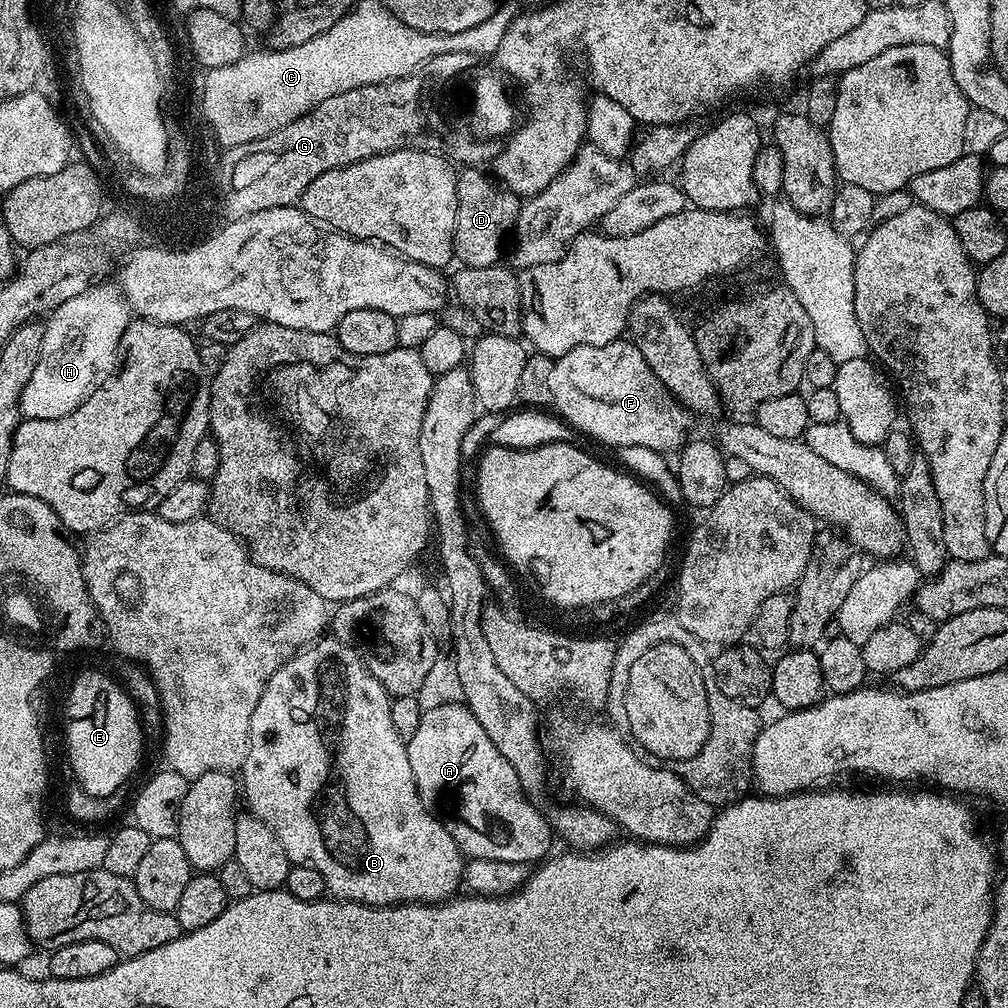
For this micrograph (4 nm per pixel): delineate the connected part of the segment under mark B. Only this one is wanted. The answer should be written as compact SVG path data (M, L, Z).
M321 638L314 644L291 656L282 667L266 682L254 714L250 714L250 738L248 753L242 769L242 800L247 811L262 818L270 830L282 842L292 864L314 866L326 882L328 892L338 900L352 900L355 904L373 904L376 908L389 908L392 904L439 904L451 900L461 891L464 882L466 857L460 847L450 838L446 826L422 802L414 782L414 770L410 770L408 745L394 731L394 722L390 718L390 706L393 697L374 678L371 667L360 658L353 645L344 644L335 638Z

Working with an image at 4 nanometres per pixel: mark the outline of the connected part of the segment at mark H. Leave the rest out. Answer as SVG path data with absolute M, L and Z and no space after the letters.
M97 283L78 298L53 308L44 324L44 341L38 366L22 390L20 415L25 420L62 418L117 371L120 343L130 323L130 309L119 287Z

